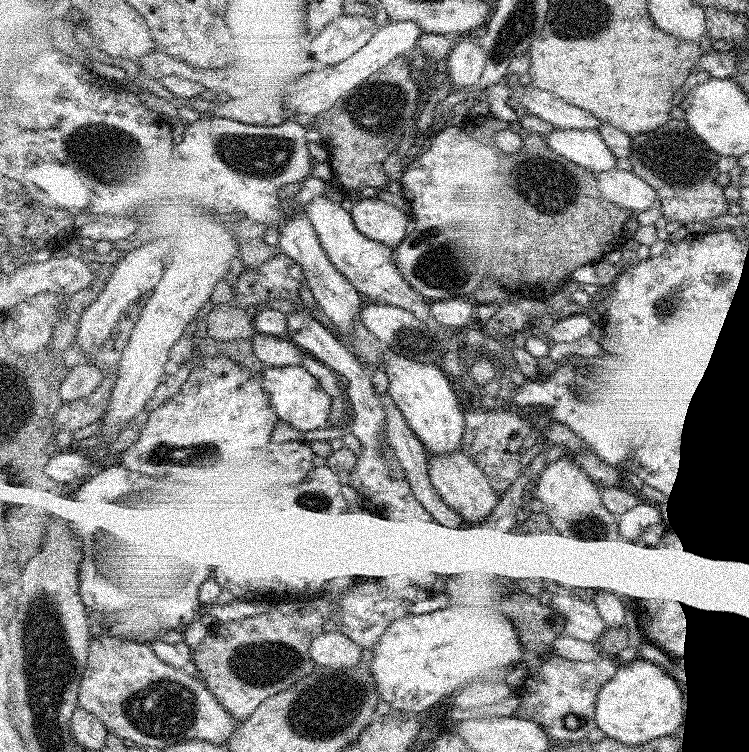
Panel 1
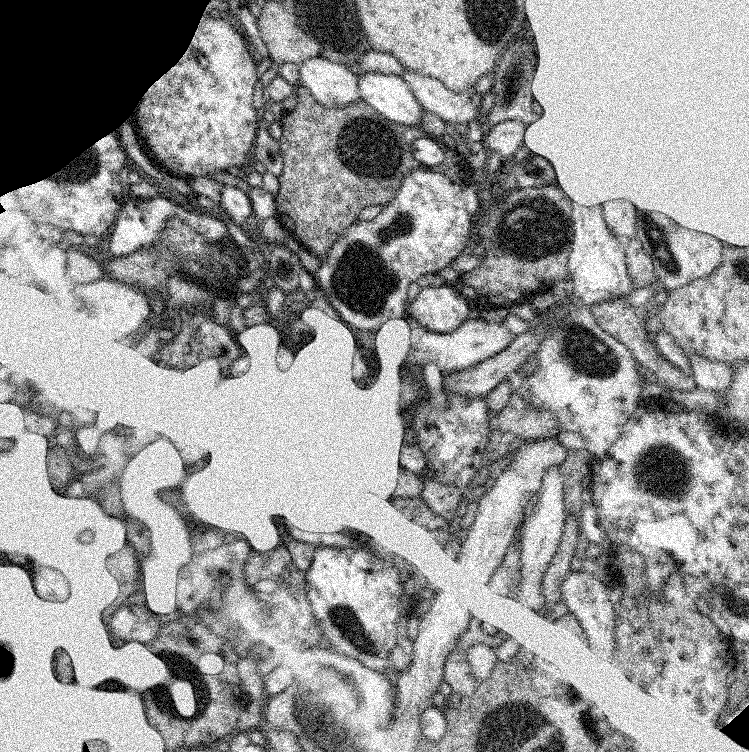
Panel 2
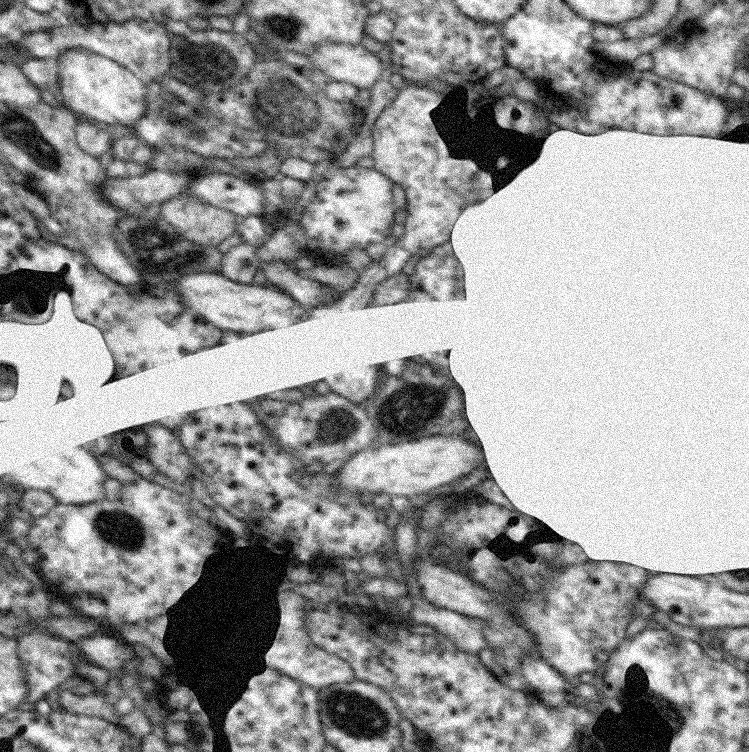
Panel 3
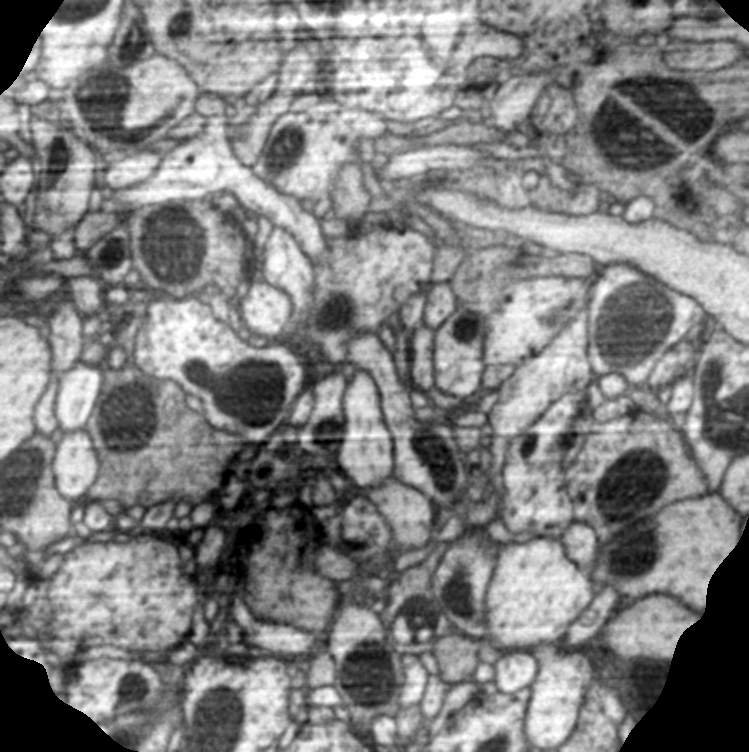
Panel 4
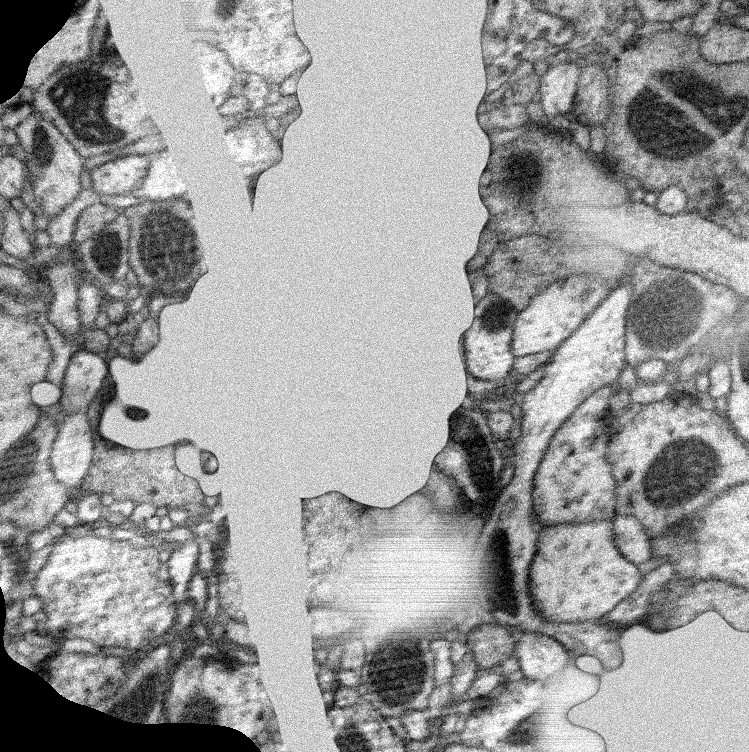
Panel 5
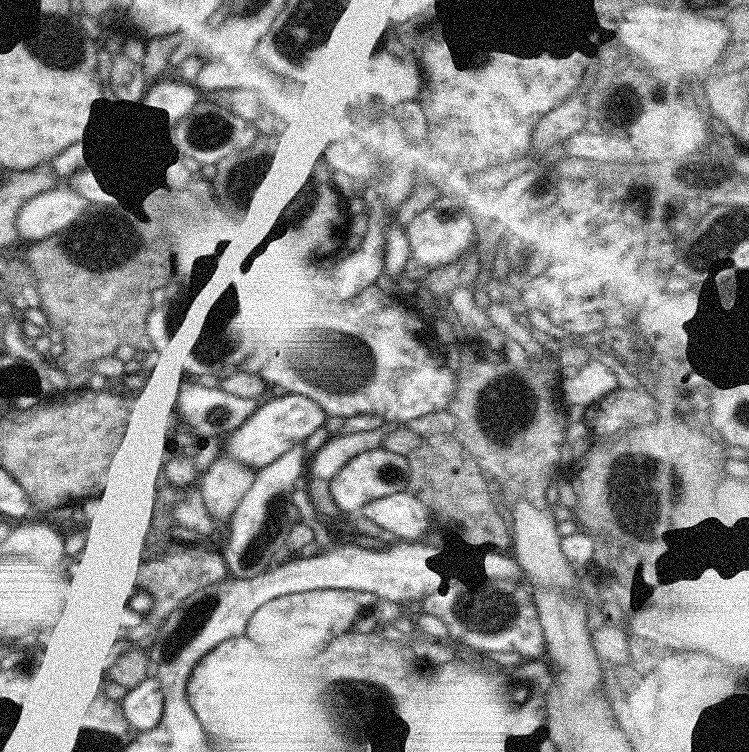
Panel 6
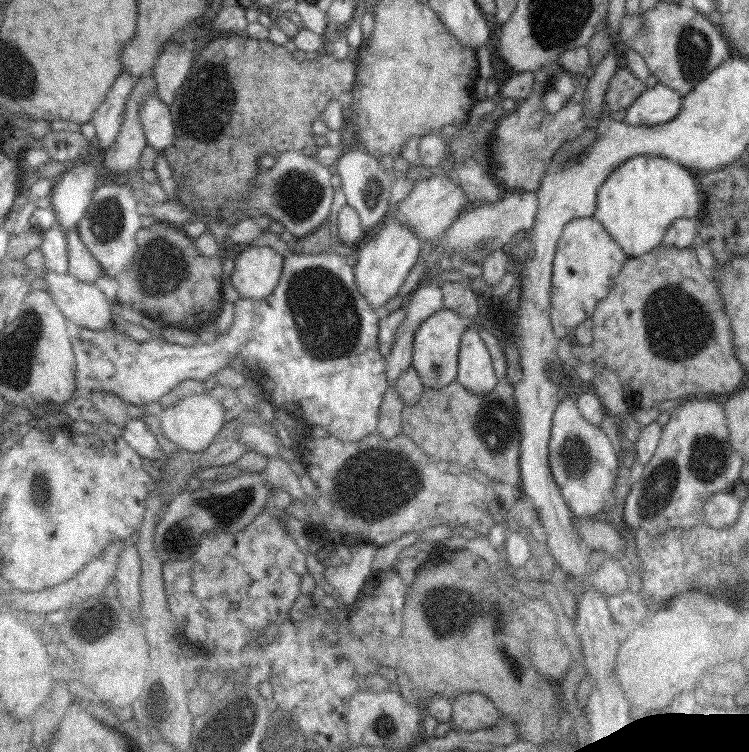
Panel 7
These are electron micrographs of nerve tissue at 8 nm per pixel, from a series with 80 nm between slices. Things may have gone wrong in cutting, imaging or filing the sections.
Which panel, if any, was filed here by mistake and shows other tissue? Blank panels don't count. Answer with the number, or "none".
3

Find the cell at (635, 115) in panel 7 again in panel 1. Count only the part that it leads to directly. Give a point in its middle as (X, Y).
(478, 694)

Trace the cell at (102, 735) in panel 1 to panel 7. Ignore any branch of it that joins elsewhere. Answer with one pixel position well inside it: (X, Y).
(722, 509)

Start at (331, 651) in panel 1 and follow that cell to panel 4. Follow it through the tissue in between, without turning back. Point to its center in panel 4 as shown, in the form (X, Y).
(579, 542)

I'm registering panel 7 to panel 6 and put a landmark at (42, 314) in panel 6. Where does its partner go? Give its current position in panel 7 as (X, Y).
(276, 42)

